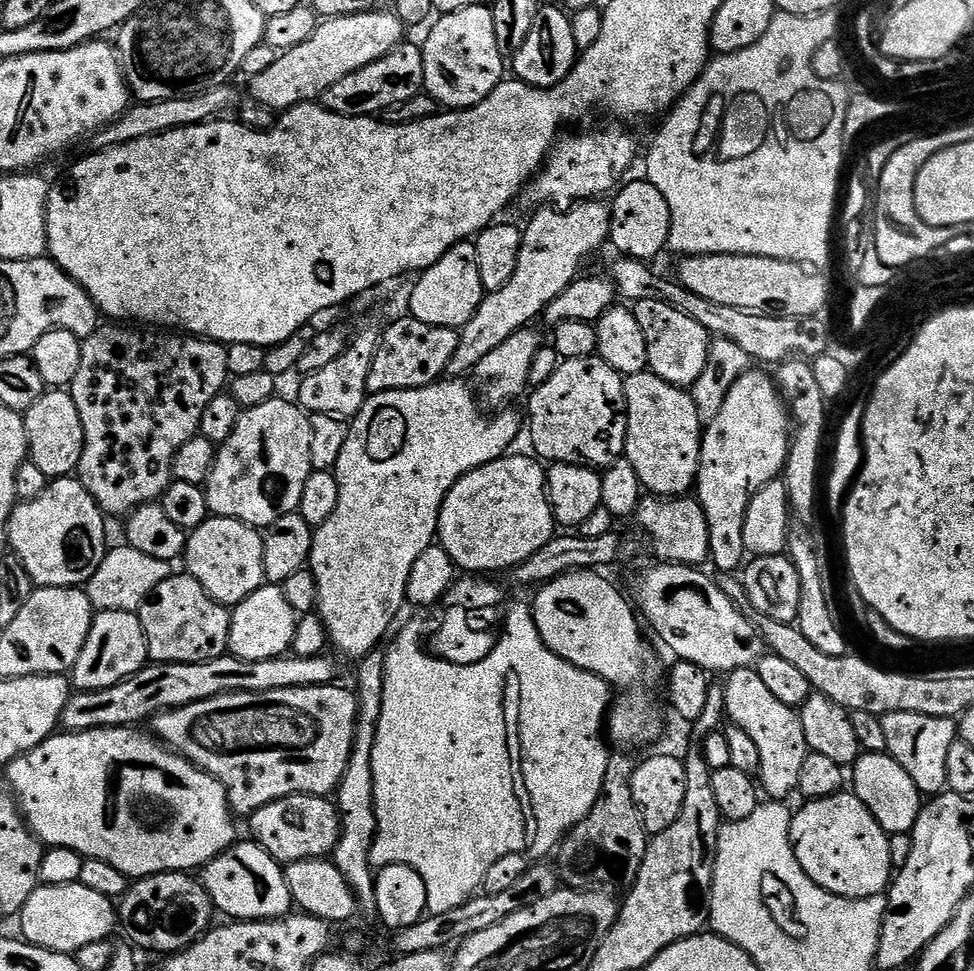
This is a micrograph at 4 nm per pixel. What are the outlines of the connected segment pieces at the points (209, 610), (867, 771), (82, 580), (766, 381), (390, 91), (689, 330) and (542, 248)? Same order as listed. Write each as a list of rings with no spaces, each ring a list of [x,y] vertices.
[[[173,574],[149,594],[140,607],[139,618],[146,634],[148,655],[157,664],[193,664],[213,660],[229,651],[228,635],[232,629],[232,613],[213,600],[197,580],[187,574]]]
[[[887,752],[861,754],[850,768],[850,788],[862,802],[862,806],[866,806],[866,810],[870,810],[870,814],[874,814],[878,826],[882,826],[884,832],[889,834],[911,833],[912,828],[918,822],[918,814],[922,807],[922,794],[918,790],[918,786],[914,786],[910,774],[906,774],[906,770],[902,770],[902,766],[898,766],[898,762],[894,762],[894,758]]]
[[[61,476],[53,479],[41,496],[17,503],[13,508],[8,520],[8,548],[20,559],[22,566],[26,566],[33,585],[42,588],[79,588],[94,578],[94,570],[102,566],[102,558],[109,550],[110,541],[104,529],[104,520],[105,513],[100,511],[80,479]]]
[[[755,370],[742,373],[738,382],[730,386],[722,410],[707,421],[702,432],[700,475],[696,477],[694,492],[706,514],[710,564],[720,574],[735,573],[745,563],[742,526],[746,522],[746,510],[754,494],[783,473],[788,448],[792,444],[788,405],[777,381],[769,373],[768,376]]]
[[[400,43],[397,48],[390,50],[390,54],[370,62],[370,66],[354,74],[346,74],[342,82],[330,86],[330,90],[326,90],[322,97],[324,107],[330,112],[337,112],[343,116],[375,117],[390,106],[421,95],[424,87],[424,67],[422,66],[424,53],[419,43],[408,43]]]
[[[635,302],[634,311],[638,318],[638,326],[642,326],[642,334],[646,334],[646,350],[648,351],[648,368],[655,376],[670,380],[674,386],[688,390],[694,382],[698,382],[698,374],[706,370],[708,351],[713,341],[710,333],[690,314],[682,314],[674,306],[666,302]]]
[[[603,199],[576,202],[567,210],[544,206],[533,212],[536,213],[528,229],[525,227],[522,232],[524,241],[518,254],[518,266],[514,266],[514,278],[510,278],[502,290],[487,293],[474,318],[459,329],[458,350],[454,350],[454,358],[450,358],[448,363],[449,377],[467,377],[478,362],[490,354],[490,350],[502,346],[502,342],[506,342],[506,338],[518,329],[529,327],[532,319],[535,316],[537,319],[548,304],[581,275],[580,263],[587,256],[594,255],[603,244],[609,243],[612,210]]]

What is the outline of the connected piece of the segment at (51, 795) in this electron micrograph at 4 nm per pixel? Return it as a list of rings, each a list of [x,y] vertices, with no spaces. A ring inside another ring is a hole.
[[[129,726],[127,728],[99,728],[85,732],[61,731],[59,734],[53,734],[34,750],[23,752],[18,759],[11,760],[7,764],[6,772],[8,772],[9,784],[7,787],[14,793],[16,803],[19,804],[20,810],[24,814],[24,821],[28,823],[32,833],[39,838],[41,844],[48,848],[74,850],[87,859],[110,862],[110,866],[114,866],[114,870],[122,870],[122,874],[129,878],[156,876],[159,872],[191,873],[193,870],[203,869],[204,865],[209,864],[216,856],[222,855],[238,840],[235,824],[237,821],[234,819],[232,809],[228,806],[226,790],[222,786],[222,782],[215,780],[210,773],[197,768],[179,752],[173,752],[155,735],[149,734],[147,731],[145,731],[146,733],[140,731],[144,730],[136,726]]]

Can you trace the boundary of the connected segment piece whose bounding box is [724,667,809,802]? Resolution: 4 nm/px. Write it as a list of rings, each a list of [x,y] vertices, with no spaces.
[[[755,667],[734,669],[727,673],[724,697],[727,719],[746,730],[746,734],[750,734],[758,746],[758,784],[763,795],[772,802],[787,801],[787,796],[796,792],[798,778],[802,774],[802,762],[806,762],[809,753],[799,711],[786,706],[786,702],[778,702],[778,698],[774,698],[771,690],[762,683],[762,678],[758,678]]]

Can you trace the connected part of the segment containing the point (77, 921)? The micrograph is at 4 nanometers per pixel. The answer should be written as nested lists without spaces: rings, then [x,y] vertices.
[[[79,882],[74,884],[46,884],[34,890],[26,898],[26,906],[18,913],[19,935],[34,946],[42,946],[55,952],[75,954],[90,942],[109,939],[118,928],[117,905],[102,894],[89,890]]]

